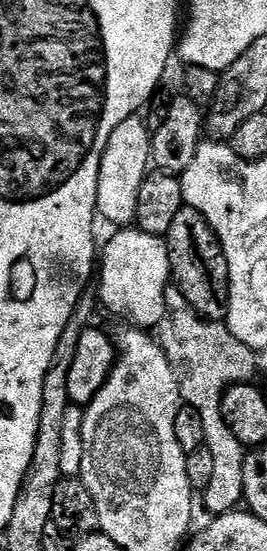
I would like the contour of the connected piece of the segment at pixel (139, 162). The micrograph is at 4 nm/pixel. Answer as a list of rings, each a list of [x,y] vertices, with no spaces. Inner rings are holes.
[[[140,114],[127,117],[111,133],[107,149],[99,165],[99,189],[97,190],[97,213],[103,220],[114,223],[114,228],[125,229],[136,220],[139,205],[139,185],[151,170],[153,140],[149,126]]]

